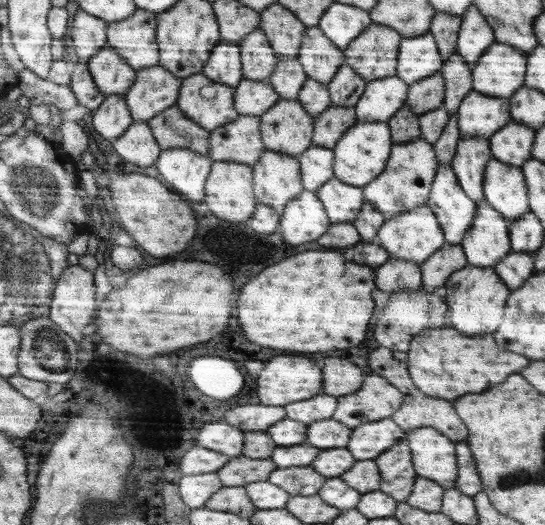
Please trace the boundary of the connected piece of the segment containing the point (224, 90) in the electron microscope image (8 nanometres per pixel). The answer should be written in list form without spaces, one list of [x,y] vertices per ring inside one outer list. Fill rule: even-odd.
[[[202,72],[182,79],[183,88],[180,89],[179,100],[176,105],[184,114],[199,123],[205,130],[212,131],[221,126],[229,125],[239,116],[235,107],[236,87],[219,84],[207,78]],[[203,86],[214,86],[216,96],[204,98],[199,94]]]

